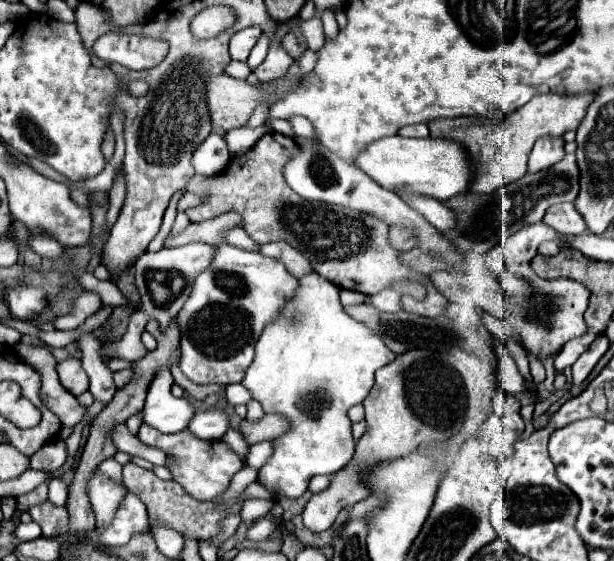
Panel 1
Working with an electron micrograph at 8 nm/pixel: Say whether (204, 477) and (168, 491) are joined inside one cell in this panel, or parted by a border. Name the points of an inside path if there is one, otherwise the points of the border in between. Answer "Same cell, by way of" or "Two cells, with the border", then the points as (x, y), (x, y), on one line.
Two cells, with the border (173, 479), (179, 482), (190, 496), (207, 502), (221, 496), (221, 493), (228, 489), (232, 478), (243, 467)

